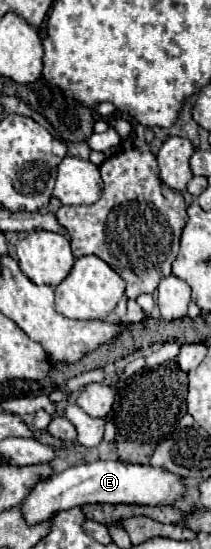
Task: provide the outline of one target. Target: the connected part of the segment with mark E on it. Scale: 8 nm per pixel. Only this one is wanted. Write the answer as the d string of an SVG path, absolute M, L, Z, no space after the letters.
M99 460L91 464L81 464L67 468L59 474L37 482L27 494L25 502L19 504L21 516L27 526L51 520L55 514L71 510L83 504L137 504L137 506L165 506L173 504L185 494L185 484L179 474L169 474L169 470L145 466L145 464L127 464L121 460Z

